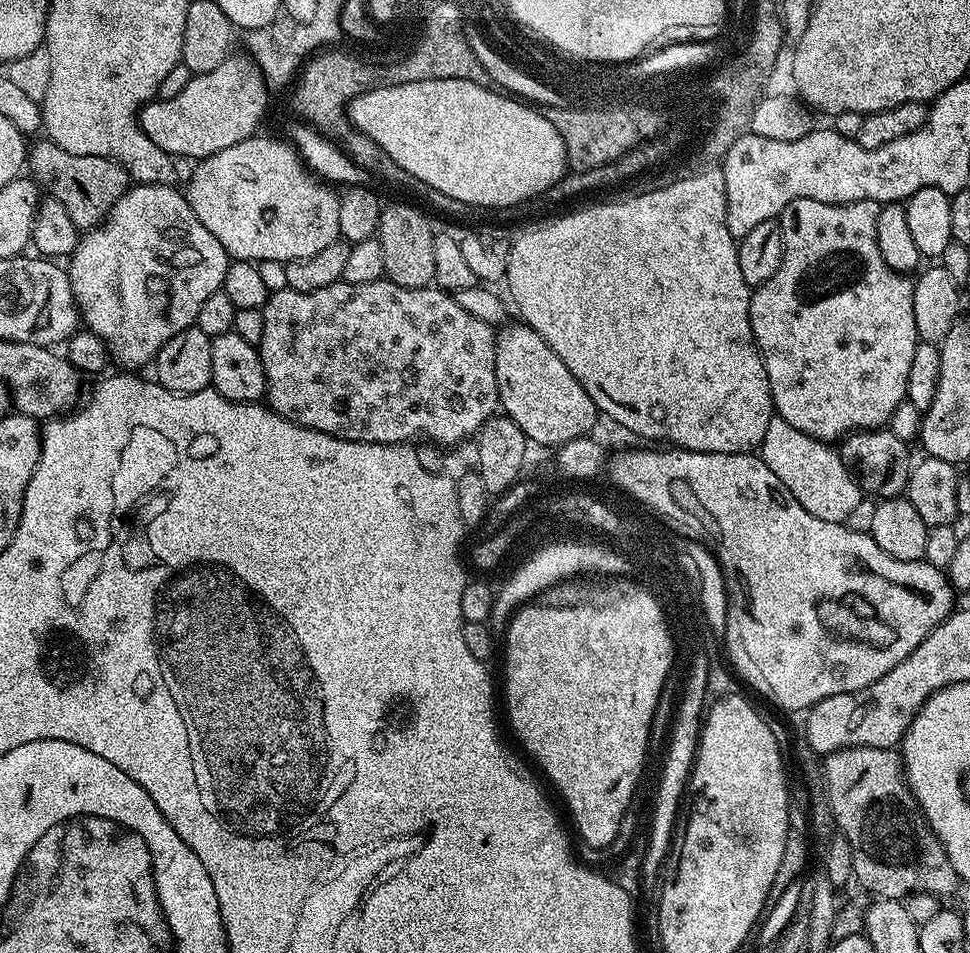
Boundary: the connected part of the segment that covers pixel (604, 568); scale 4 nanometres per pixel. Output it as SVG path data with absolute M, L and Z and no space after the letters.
M562 538L548 543L538 549L518 570L497 589L494 606L488 619L489 628L493 633L500 634L507 629L507 624L519 611L522 605L535 599L536 594L550 586L578 574L596 572L600 576L610 578L613 576L628 576L635 573L636 565L631 557L615 548L613 543L602 540L586 540L584 538Z

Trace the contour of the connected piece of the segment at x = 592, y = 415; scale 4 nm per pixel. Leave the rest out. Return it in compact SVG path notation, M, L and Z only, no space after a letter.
M508 322L496 332L496 381L499 407L533 445L563 446L593 430L598 417L596 403L582 390L582 382L566 370L566 362L550 350L538 333L523 322Z

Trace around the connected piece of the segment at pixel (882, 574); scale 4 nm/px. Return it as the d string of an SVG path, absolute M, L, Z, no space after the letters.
M640 446L633 452L620 452L616 457L609 459L606 464L606 472L612 475L612 480L628 496L633 496L640 504L645 504L656 516L661 516L664 520L672 523L671 531L677 537L684 537L694 540L705 546L715 556L726 581L727 613L725 620L725 632L722 641L728 647L728 656L731 667L735 675L741 681L744 680L760 696L765 696L776 708L781 708L784 712L800 712L812 709L815 704L822 702L822 698L830 698L834 694L846 694L847 692L857 692L882 678L882 674L890 674L898 662L902 662L916 651L927 636L937 628L947 616L952 615L954 605L952 605L952 595L954 589L949 582L943 567L935 568L928 564L927 559L923 560L895 560L874 542L870 534L859 533L847 528L844 522L826 522L822 518L814 518L782 486L782 478L766 466L766 462L760 459L759 455L751 452L739 452L738 454L714 454L713 452L686 452L683 450L667 450L668 452L651 452L651 447Z

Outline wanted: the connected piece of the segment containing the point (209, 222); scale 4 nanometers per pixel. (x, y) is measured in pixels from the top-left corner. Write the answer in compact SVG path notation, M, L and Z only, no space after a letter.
M257 134L234 146L226 146L226 150L218 150L218 154L205 156L193 168L196 169L186 189L189 206L193 208L198 221L218 238L232 260L287 262L310 258L341 239L337 189L309 169L287 139L271 140L268 136Z

